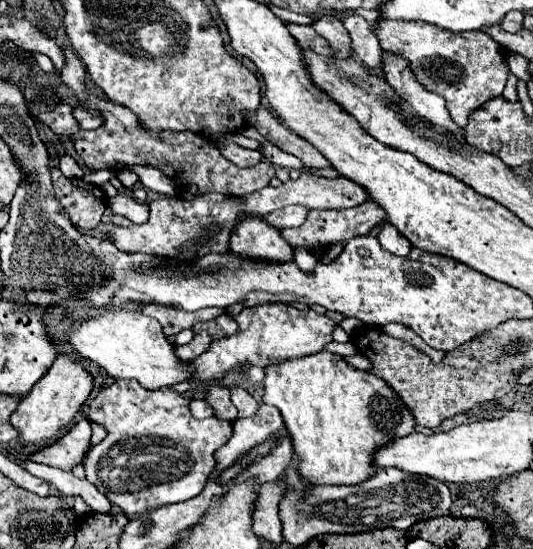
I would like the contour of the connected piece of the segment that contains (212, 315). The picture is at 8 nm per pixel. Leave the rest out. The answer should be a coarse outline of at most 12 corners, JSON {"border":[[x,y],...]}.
{"border":[[141,305],[141,313],[157,319],[167,337],[195,323],[215,321],[221,307],[187,313],[169,305]]}

